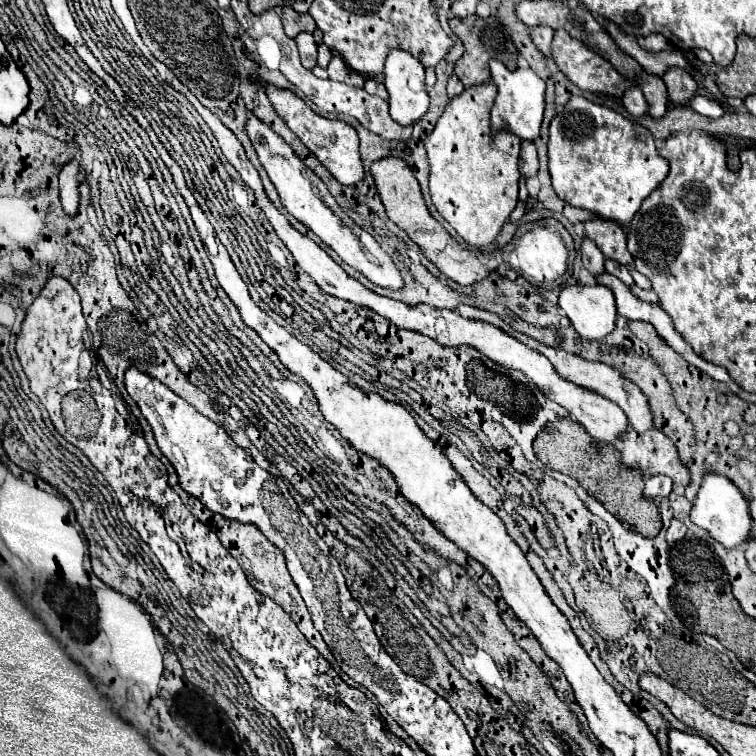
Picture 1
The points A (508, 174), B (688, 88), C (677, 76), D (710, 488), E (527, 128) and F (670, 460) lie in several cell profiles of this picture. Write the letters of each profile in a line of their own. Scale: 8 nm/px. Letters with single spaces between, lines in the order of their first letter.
A
B C
D
E
F

